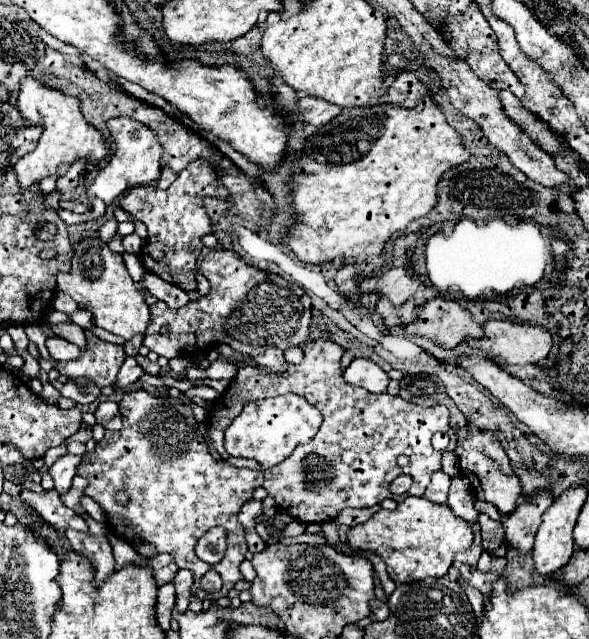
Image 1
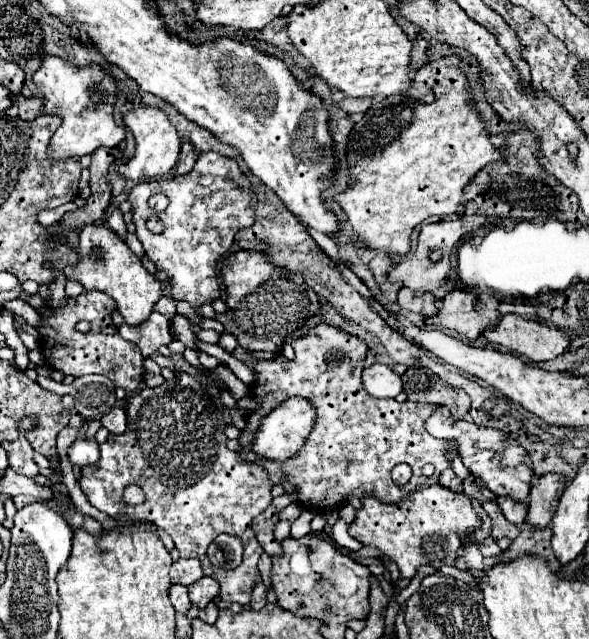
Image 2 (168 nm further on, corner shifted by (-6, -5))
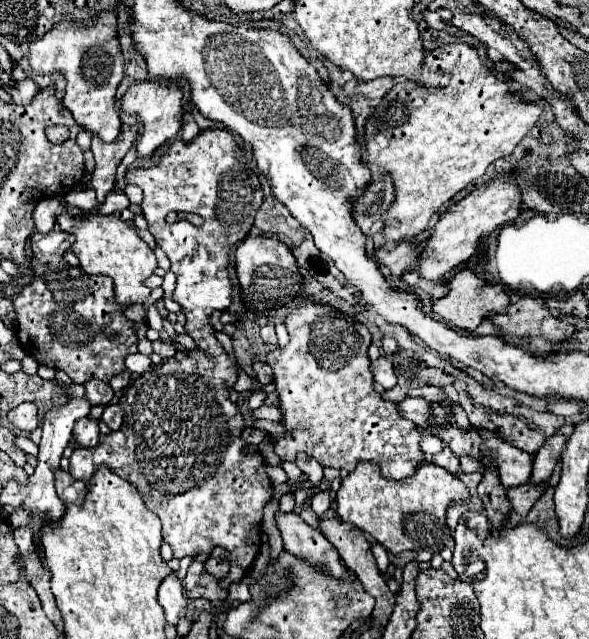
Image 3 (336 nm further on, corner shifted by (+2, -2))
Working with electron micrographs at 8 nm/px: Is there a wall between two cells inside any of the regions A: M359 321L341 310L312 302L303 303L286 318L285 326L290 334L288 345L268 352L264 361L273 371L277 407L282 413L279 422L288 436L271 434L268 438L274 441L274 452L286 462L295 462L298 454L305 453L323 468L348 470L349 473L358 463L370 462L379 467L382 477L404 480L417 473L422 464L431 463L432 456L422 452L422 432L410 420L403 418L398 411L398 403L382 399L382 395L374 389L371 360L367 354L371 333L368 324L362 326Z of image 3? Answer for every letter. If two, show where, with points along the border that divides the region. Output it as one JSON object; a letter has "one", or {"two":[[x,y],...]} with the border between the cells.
{"A":"one"}

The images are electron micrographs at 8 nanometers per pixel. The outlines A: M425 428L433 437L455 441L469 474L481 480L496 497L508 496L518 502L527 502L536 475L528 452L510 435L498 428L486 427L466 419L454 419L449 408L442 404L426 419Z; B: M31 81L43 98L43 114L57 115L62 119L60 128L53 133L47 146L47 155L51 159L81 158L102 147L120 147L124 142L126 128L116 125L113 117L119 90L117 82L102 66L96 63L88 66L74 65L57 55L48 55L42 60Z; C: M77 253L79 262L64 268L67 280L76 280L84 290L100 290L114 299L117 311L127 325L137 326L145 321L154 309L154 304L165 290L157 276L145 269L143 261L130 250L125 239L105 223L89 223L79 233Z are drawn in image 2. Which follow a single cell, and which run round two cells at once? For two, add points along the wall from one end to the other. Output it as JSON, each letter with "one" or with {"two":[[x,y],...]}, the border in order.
{"A":"one","B":"one","C":"one"}

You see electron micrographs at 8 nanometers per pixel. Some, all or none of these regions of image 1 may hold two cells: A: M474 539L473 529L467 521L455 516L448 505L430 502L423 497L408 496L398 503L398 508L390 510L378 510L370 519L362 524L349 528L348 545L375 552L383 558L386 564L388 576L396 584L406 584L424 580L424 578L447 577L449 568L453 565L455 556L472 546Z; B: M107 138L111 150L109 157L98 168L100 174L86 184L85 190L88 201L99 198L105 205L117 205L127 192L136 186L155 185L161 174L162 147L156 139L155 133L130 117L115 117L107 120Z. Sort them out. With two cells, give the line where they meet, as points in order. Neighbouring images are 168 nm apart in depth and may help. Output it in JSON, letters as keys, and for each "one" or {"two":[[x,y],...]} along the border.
{"A":"one","B":"one"}

